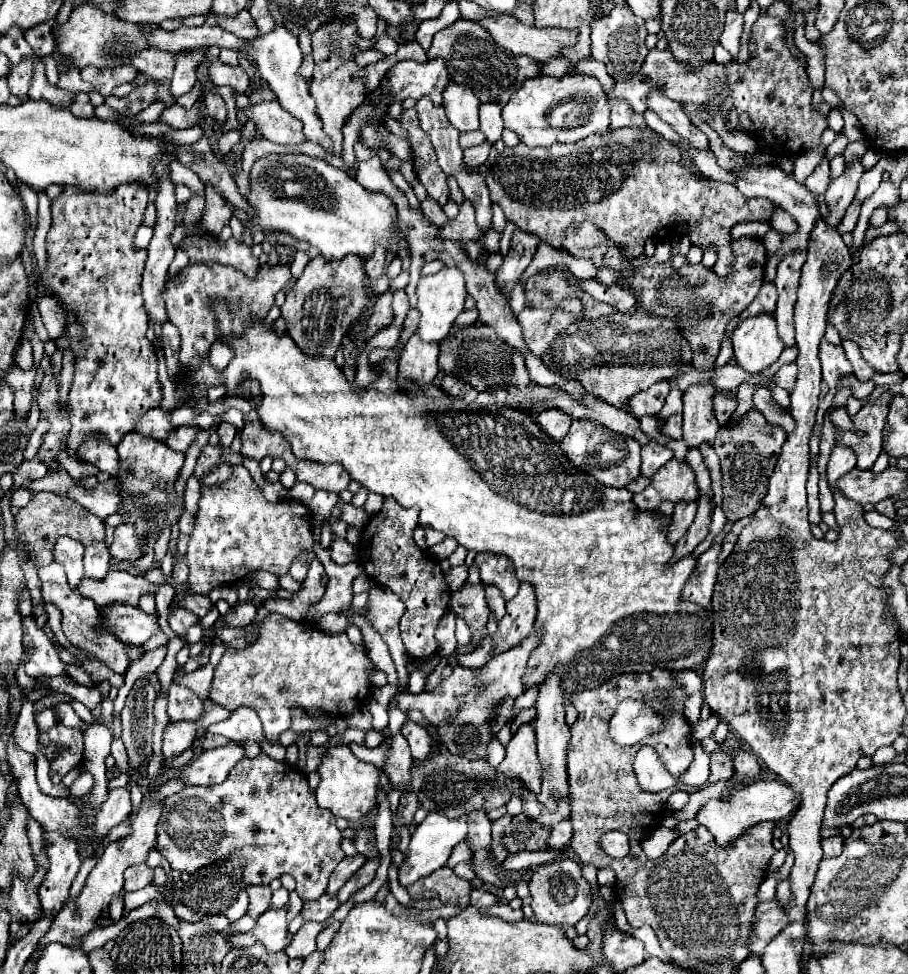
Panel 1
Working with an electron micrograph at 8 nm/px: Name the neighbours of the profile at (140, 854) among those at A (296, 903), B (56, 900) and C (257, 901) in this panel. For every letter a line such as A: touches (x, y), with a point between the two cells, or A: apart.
A: apart
B: touches (62, 908)
C: apart

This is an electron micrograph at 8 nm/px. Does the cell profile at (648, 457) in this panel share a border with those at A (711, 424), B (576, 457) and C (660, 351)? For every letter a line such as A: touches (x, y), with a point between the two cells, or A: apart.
A: apart
B: touches (640, 460)
C: apart

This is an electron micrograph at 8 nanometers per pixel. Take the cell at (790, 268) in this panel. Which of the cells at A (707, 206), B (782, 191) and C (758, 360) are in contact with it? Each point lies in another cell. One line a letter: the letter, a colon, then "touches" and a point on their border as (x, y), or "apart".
A: apart
B: touches (795, 250)
C: touches (777, 331)

